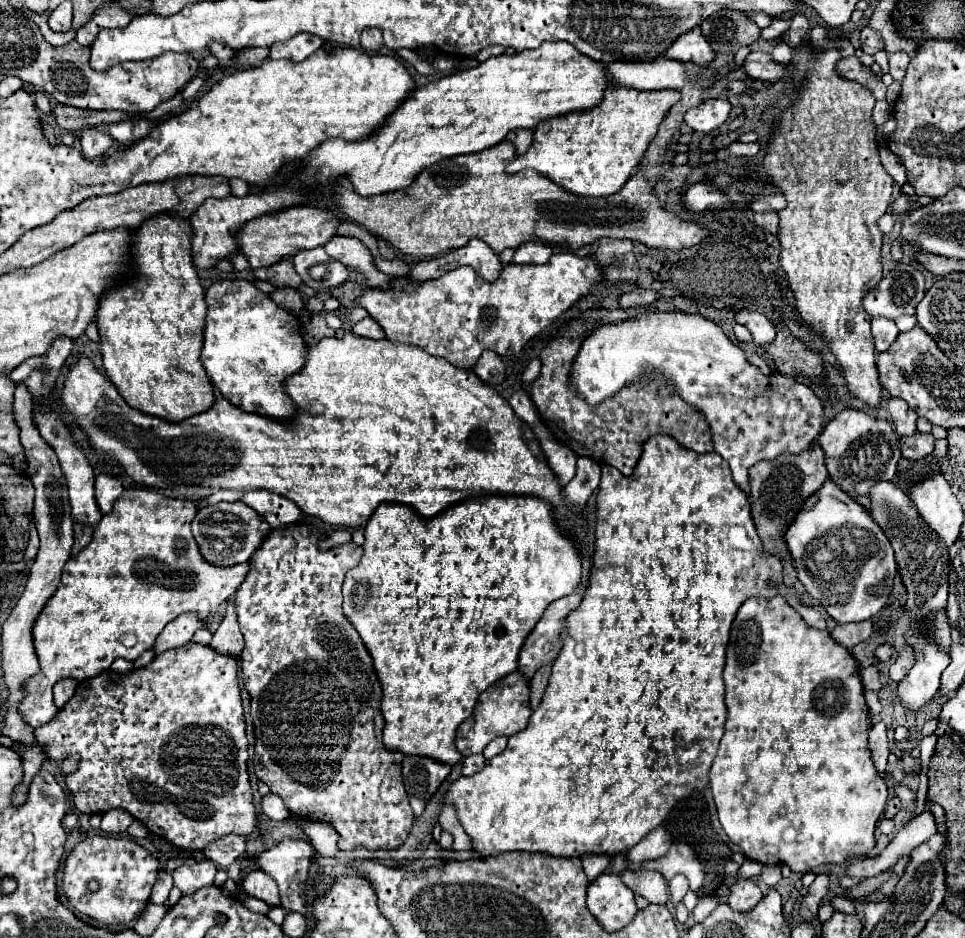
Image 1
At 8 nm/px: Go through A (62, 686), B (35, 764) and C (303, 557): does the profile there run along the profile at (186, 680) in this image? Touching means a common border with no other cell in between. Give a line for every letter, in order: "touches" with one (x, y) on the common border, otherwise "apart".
A: touches (71, 697)
B: touches (43, 752)
C: touches (239, 666)

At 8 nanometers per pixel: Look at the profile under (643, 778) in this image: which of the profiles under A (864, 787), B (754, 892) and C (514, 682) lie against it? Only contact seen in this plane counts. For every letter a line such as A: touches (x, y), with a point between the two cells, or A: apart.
A: touches (723, 679)
B: apart
C: touches (524, 728)

